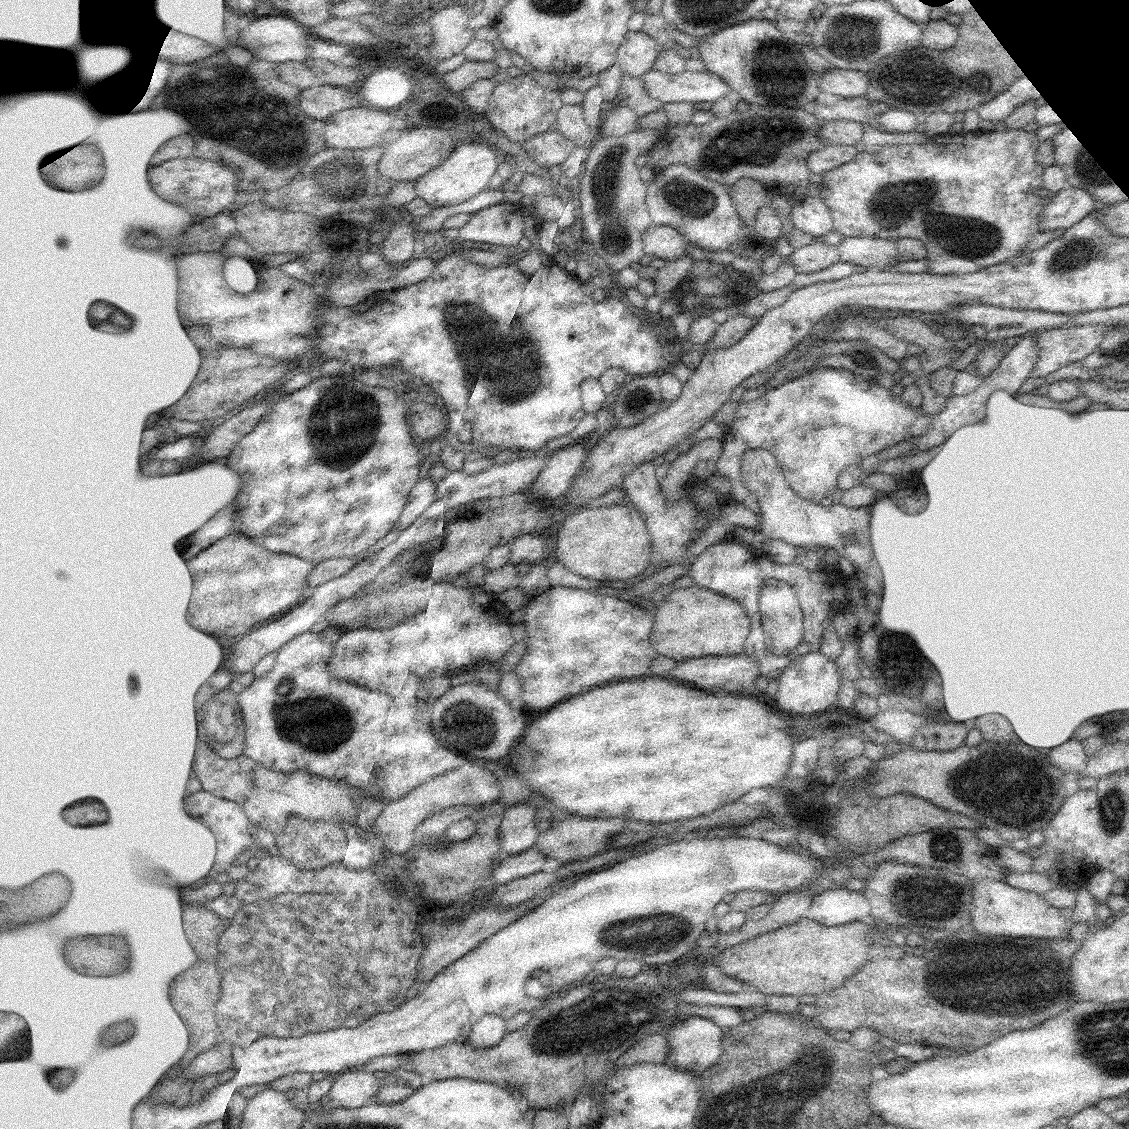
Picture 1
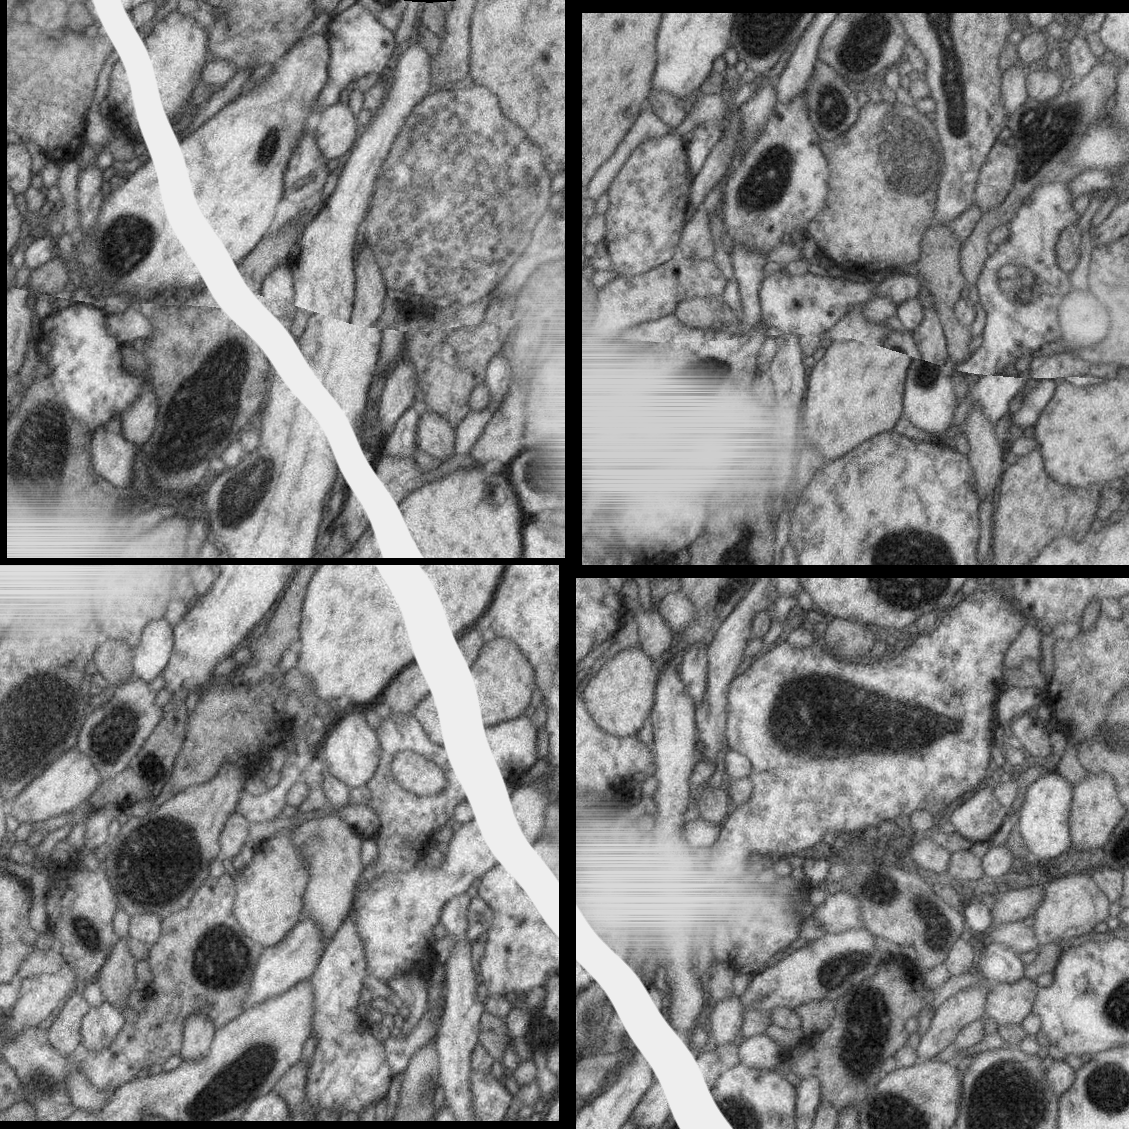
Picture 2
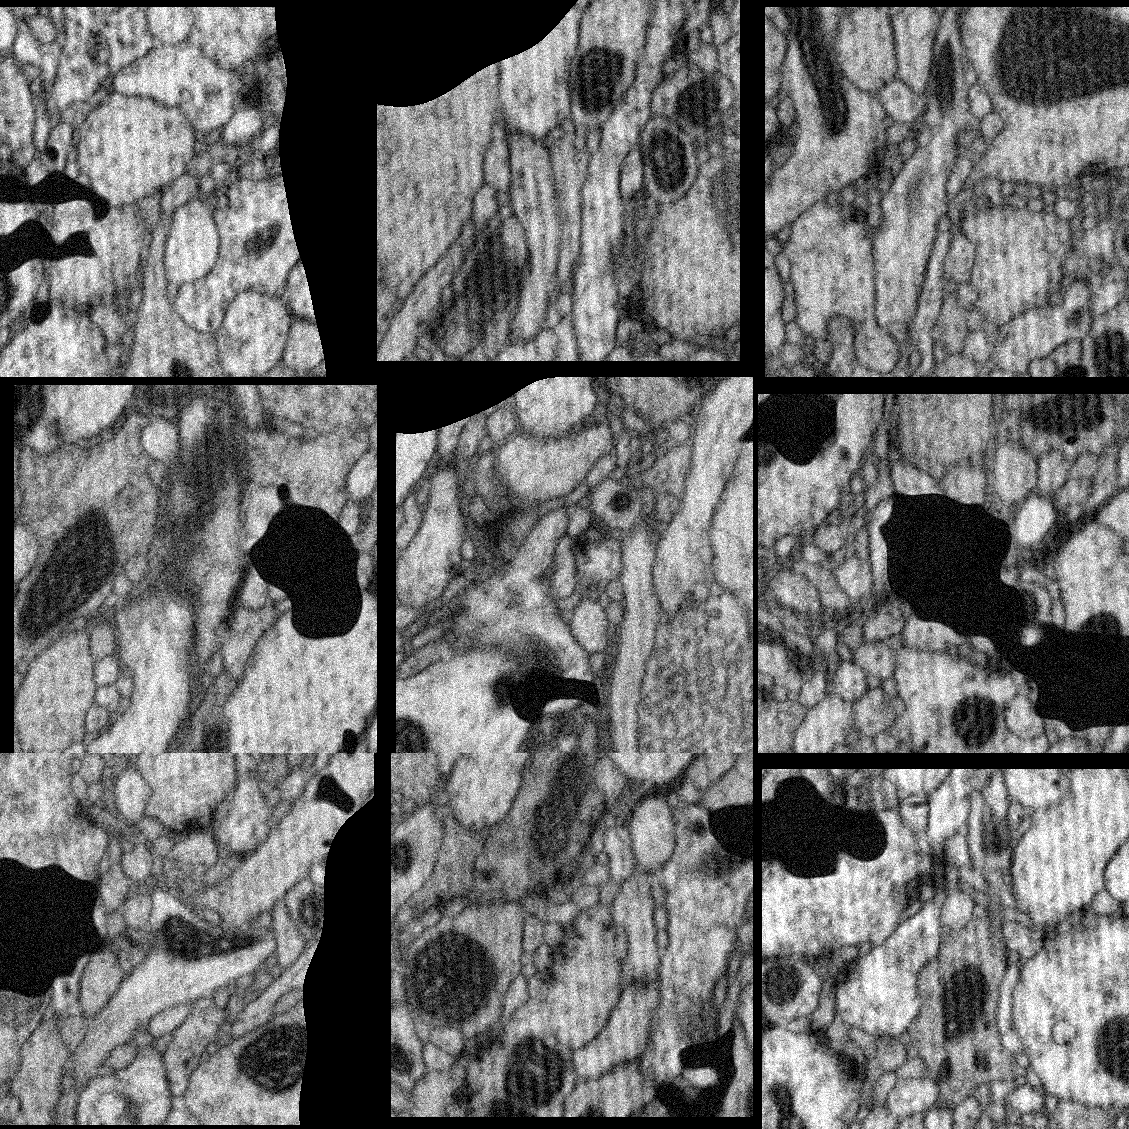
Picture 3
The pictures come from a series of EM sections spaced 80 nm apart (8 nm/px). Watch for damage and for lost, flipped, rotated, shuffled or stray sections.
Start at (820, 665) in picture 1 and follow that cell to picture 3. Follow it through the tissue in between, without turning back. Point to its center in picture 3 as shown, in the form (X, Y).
(652, 827)

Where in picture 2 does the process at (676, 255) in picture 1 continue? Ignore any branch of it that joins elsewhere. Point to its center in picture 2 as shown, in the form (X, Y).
(841, 912)

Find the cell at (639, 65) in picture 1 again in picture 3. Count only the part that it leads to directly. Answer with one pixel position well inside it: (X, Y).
(872, 713)

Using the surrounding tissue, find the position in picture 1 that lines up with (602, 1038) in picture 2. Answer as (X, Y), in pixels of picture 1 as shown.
(858, 331)

